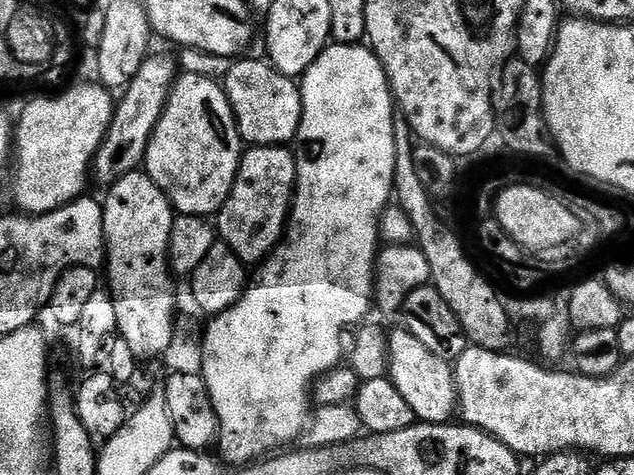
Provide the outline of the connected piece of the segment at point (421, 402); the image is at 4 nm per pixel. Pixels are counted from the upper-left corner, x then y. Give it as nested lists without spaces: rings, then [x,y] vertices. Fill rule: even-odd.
[[[398,329],[388,332],[387,378],[403,395],[409,410],[423,423],[448,423],[454,418],[458,402],[455,380],[450,360],[441,359],[438,352],[427,349],[419,337]]]

